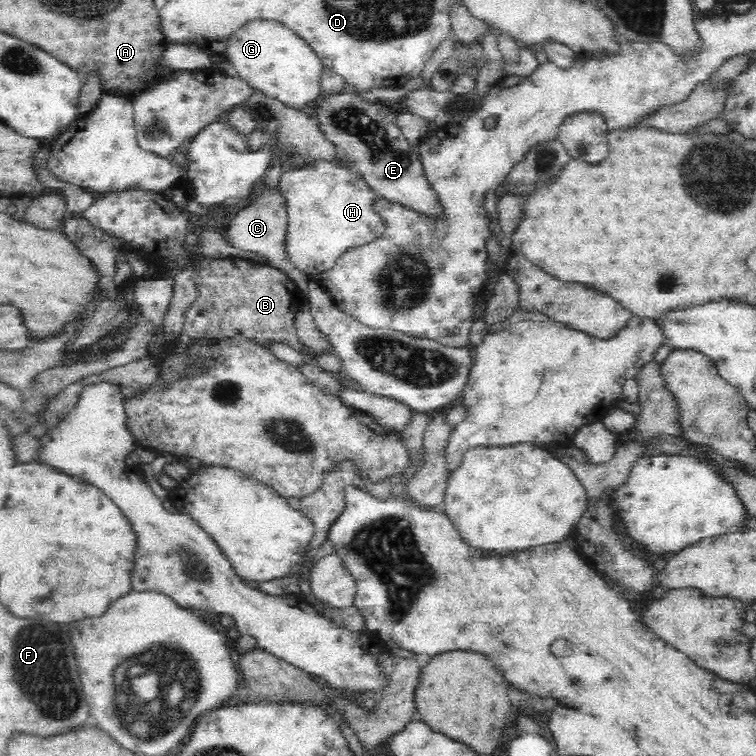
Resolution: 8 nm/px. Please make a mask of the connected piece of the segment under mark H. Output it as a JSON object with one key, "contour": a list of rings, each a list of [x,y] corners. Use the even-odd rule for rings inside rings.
{"contour":[[[318,160],[313,166],[283,173],[278,190],[284,196],[287,208],[288,230],[285,237],[287,258],[297,270],[305,272],[312,283],[320,282],[319,274],[331,269],[347,250],[384,236],[386,230],[384,220],[373,209],[377,196],[346,160],[335,162]]]}

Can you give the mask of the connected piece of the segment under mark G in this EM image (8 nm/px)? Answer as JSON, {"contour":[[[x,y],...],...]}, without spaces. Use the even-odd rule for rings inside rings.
{"contour":[[[260,19],[247,22],[229,36],[222,50],[238,76],[268,98],[300,109],[306,105],[313,106],[321,96],[322,61],[305,40],[280,22]]]}

